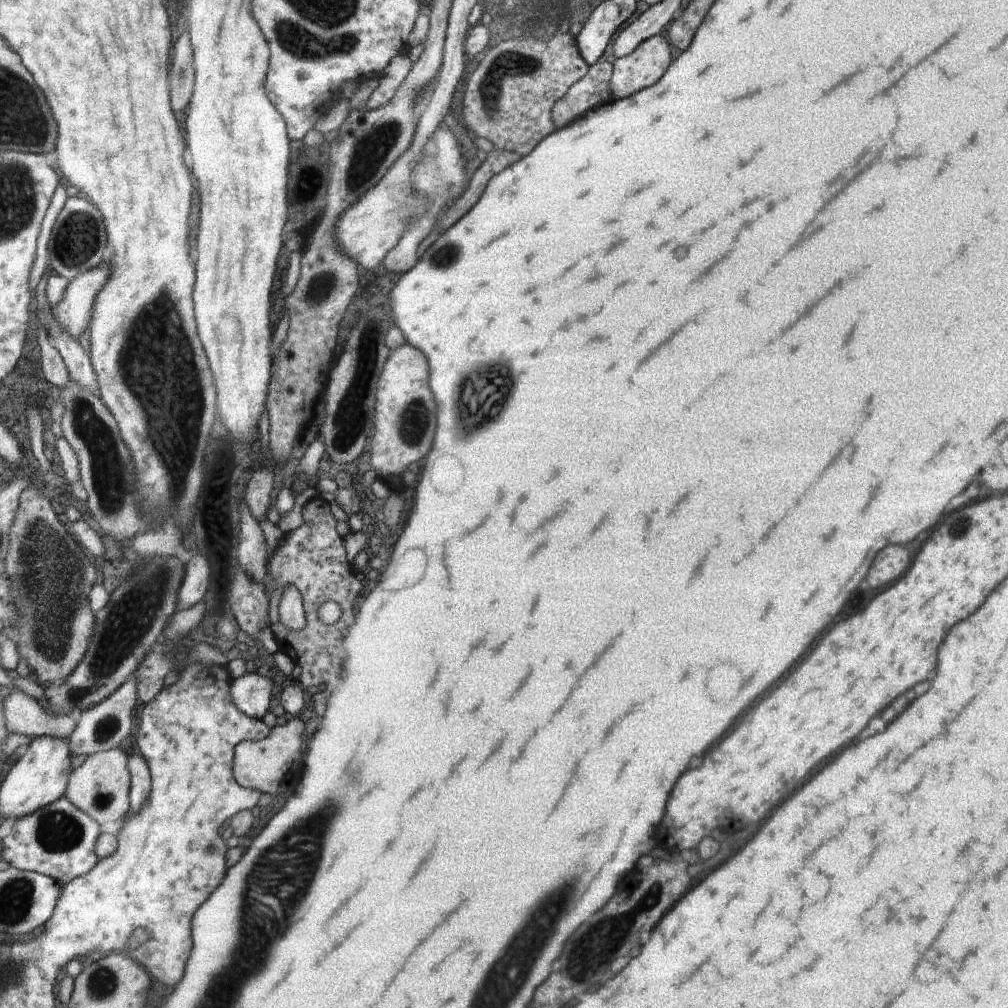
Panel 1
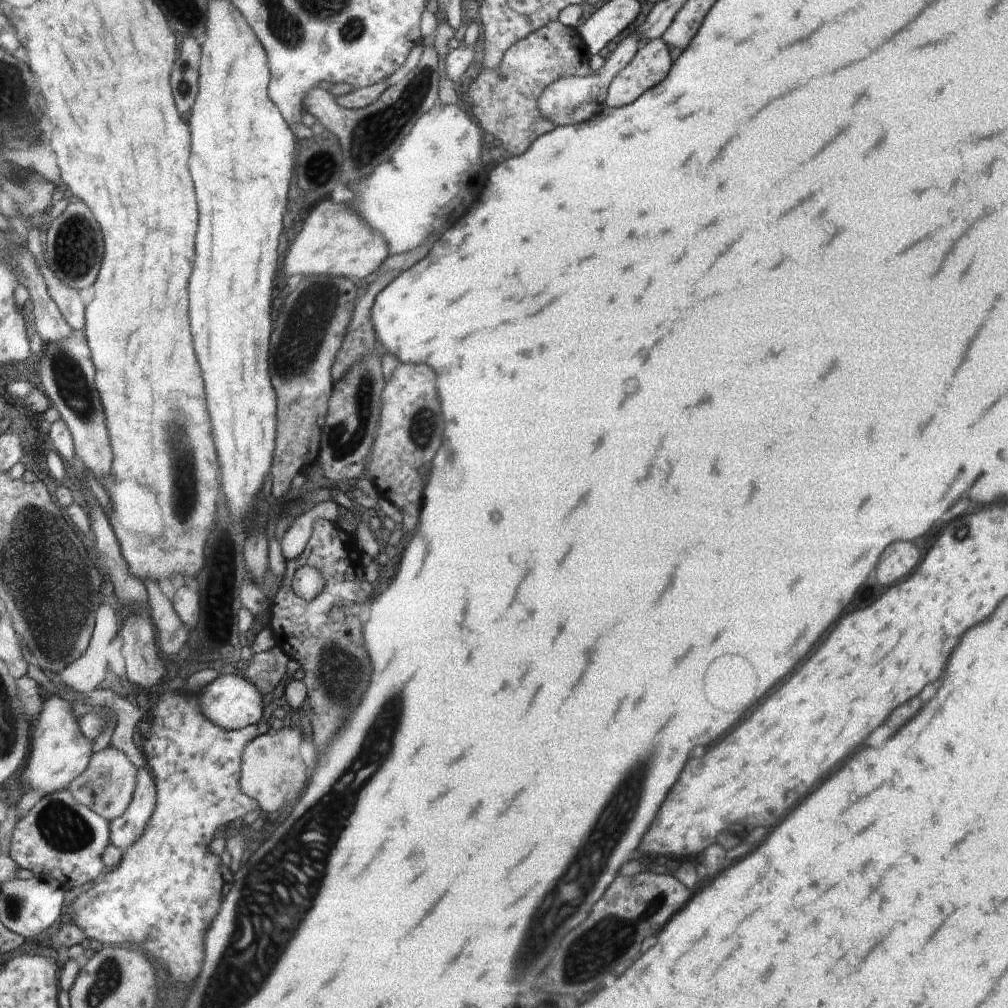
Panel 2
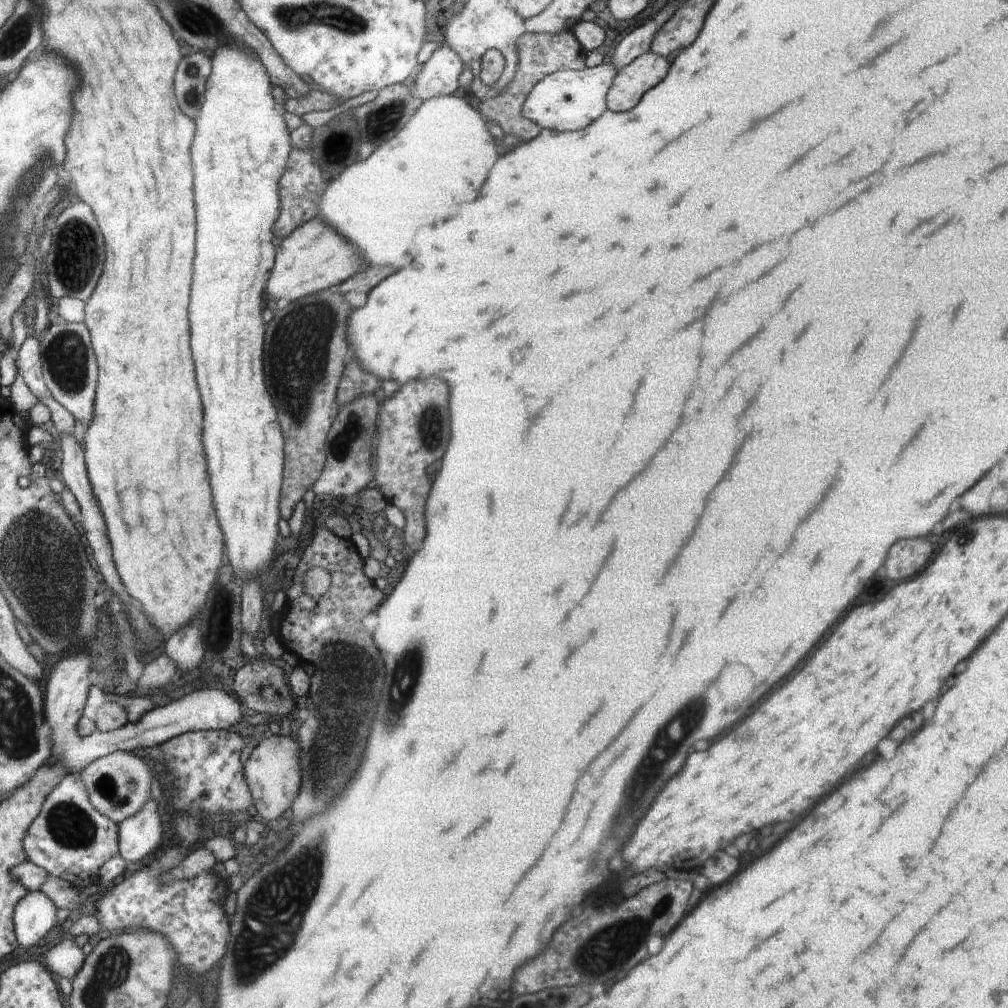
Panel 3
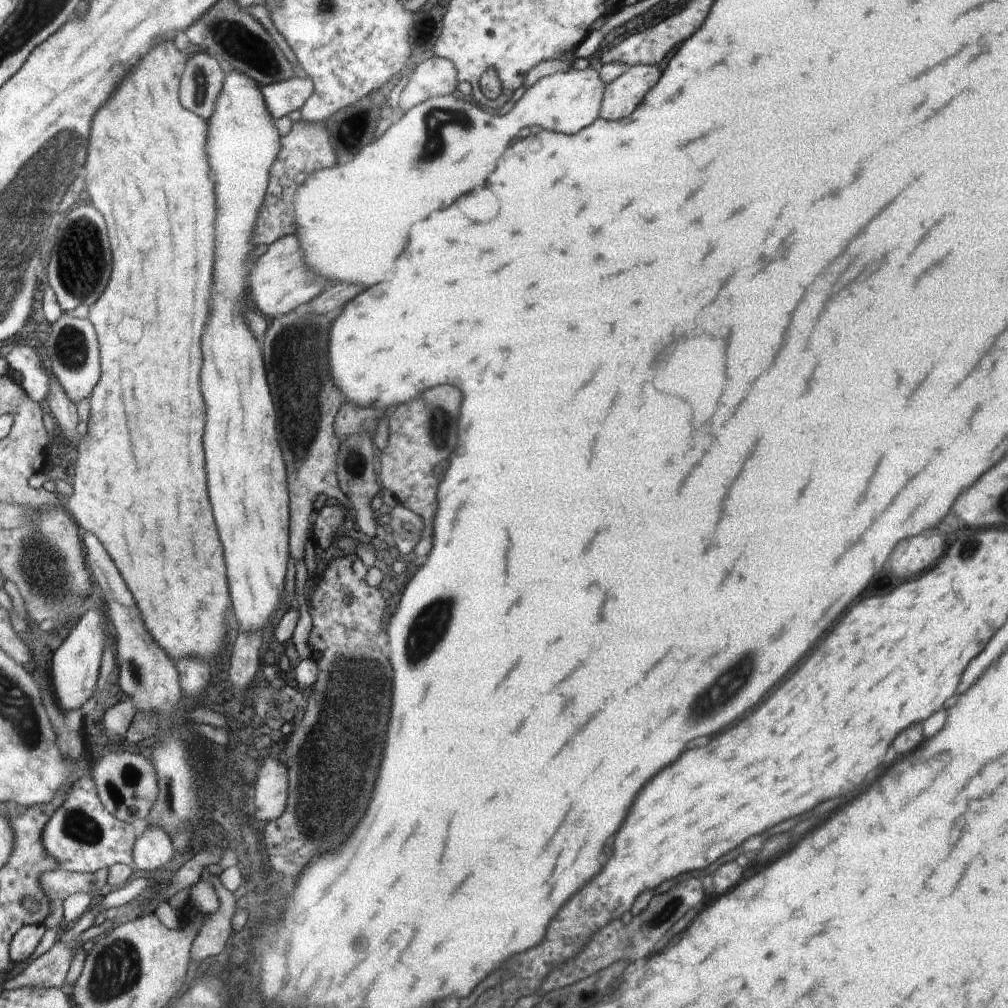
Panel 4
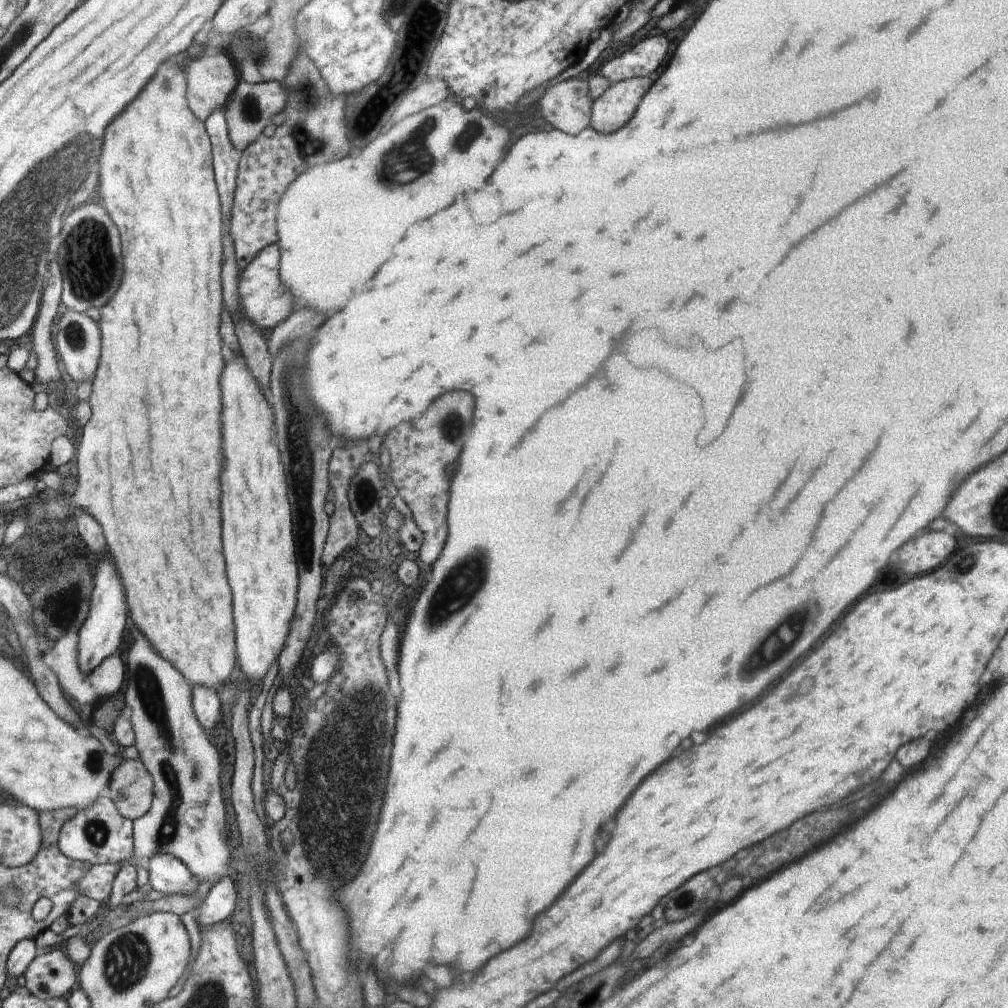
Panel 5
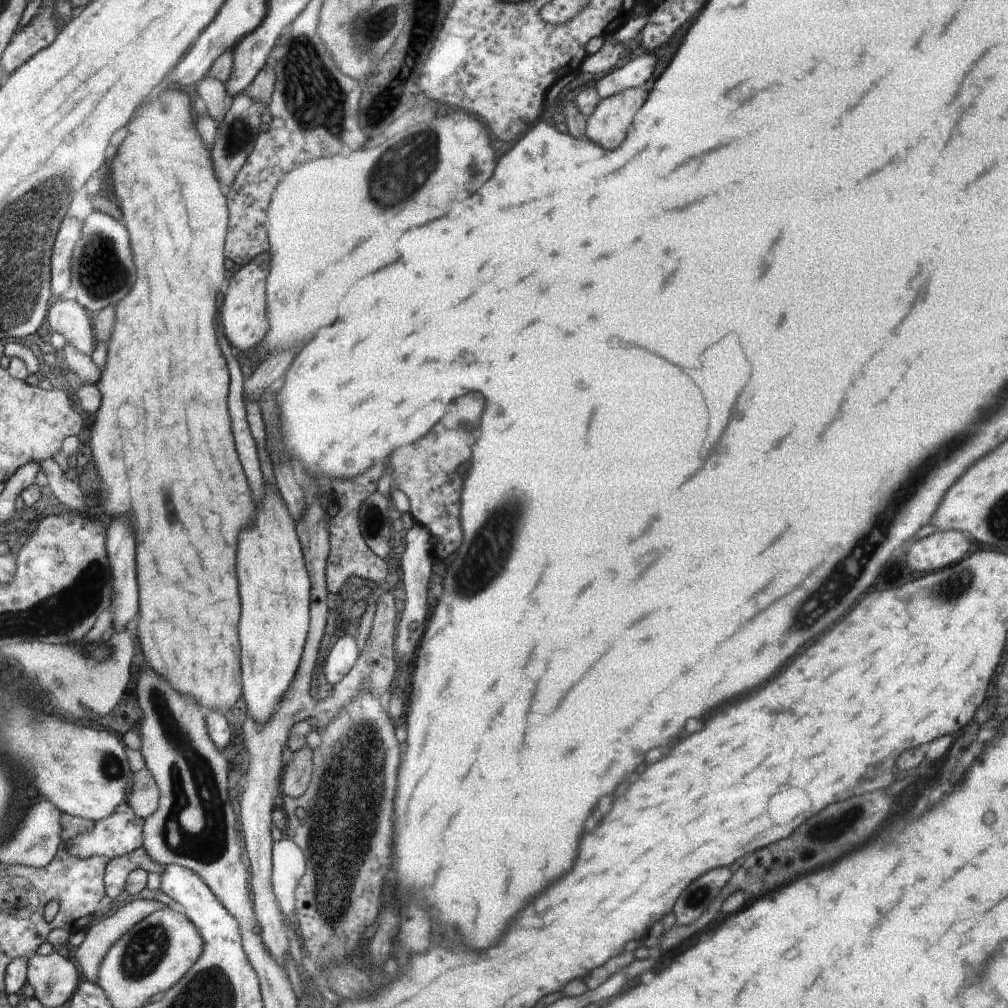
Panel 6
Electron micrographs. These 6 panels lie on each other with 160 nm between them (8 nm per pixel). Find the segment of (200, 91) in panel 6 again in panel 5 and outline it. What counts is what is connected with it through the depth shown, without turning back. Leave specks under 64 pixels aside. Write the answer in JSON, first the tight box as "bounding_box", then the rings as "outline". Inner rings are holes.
{"bounding_box":[203,110,239,229],"outline":[[[224,110],[214,111],[203,123],[210,134],[215,180],[222,200],[223,225],[228,229],[239,169],[238,154],[229,139]]]}

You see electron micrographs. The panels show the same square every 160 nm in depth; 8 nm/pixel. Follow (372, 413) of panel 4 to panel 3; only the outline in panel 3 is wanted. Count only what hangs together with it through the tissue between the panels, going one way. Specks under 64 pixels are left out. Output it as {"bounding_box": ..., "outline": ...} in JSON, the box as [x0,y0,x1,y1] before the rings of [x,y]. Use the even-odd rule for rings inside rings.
{"bounding_box":[338,359,382,407],"outline":[[[356,359],[347,364],[346,371],[338,388],[340,407],[349,404],[360,394],[374,393],[382,386],[379,378],[372,371],[366,370]]]}

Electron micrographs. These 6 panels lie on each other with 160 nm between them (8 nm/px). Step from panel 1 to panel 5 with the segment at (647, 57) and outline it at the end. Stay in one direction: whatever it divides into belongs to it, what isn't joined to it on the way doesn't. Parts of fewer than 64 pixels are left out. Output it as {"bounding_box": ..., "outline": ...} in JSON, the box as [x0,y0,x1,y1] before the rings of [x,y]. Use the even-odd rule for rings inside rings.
{"bounding_box":[589,76,653,133],"outline":[[[648,76],[613,82],[608,90],[605,90],[598,98],[593,100],[589,126],[601,133],[611,133],[622,128],[633,117],[642,97],[650,90],[652,85],[653,81]]]}

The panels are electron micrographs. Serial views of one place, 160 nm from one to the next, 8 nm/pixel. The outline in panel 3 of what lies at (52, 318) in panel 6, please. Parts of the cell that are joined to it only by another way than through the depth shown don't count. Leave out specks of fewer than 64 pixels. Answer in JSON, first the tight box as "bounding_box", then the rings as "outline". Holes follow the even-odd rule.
{"bounding_box":[39,320,98,428],"outline":[[[59,320],[56,324],[50,324],[44,331],[39,347],[43,379],[51,397],[76,421],[88,428],[94,412],[94,390],[96,390],[98,366],[96,366],[96,357],[87,326],[84,323]]]}

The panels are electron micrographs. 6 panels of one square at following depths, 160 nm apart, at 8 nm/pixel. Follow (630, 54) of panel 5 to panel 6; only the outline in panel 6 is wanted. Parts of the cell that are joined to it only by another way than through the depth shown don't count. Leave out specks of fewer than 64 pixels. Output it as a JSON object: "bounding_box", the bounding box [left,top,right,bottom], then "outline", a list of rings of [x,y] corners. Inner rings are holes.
{"bounding_box":[595,53,656,100],"outline":[[[644,53],[630,60],[621,68],[616,68],[602,76],[595,84],[597,93],[601,100],[609,96],[618,94],[630,87],[639,87],[652,76],[656,55],[654,53]]]}

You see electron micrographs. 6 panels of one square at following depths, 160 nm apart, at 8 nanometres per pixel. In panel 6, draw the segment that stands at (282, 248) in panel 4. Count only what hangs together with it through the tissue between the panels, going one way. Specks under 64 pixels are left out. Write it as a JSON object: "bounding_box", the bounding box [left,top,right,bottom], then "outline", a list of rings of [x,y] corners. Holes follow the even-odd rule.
{"bounding_box":[222,251,271,352],"outline":[[[264,251],[255,256],[250,263],[242,265],[230,279],[222,306],[222,322],[229,343],[237,350],[244,352],[253,346],[259,346],[270,331],[270,317],[267,316],[267,276],[271,270],[271,253]]]}

